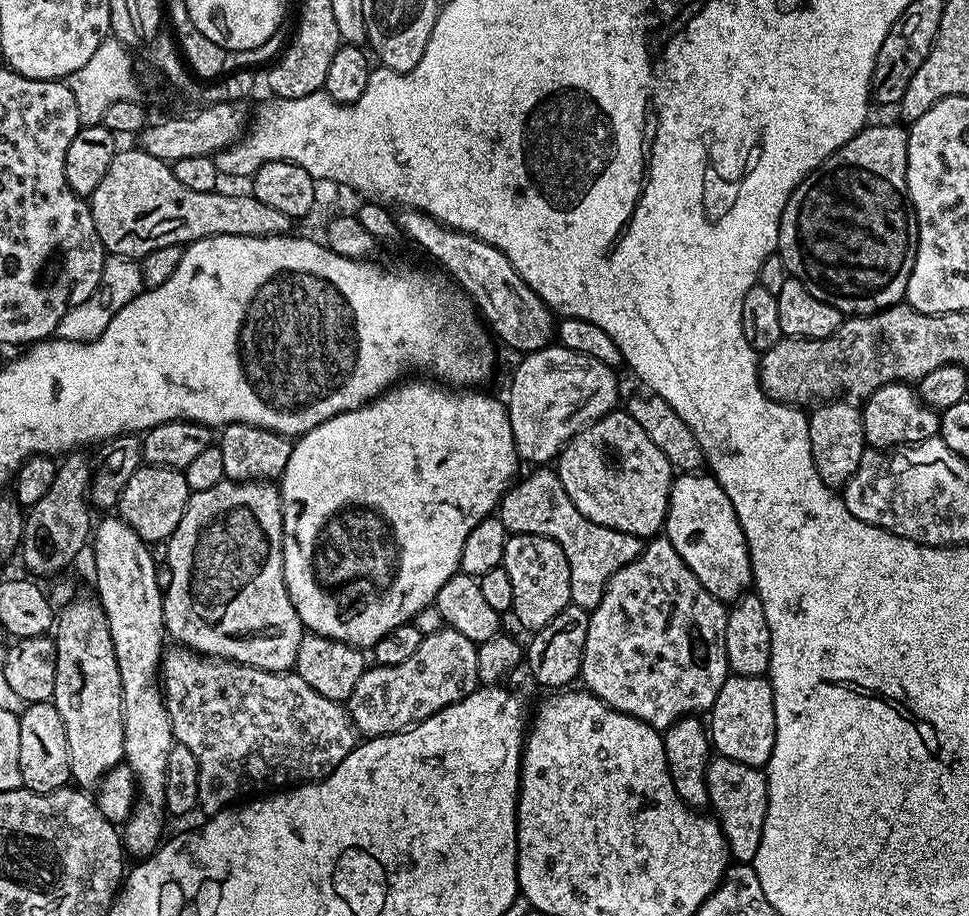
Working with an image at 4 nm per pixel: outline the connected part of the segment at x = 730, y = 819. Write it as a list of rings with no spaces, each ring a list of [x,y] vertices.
[[[717,755],[715,758],[709,759],[708,762],[708,798],[710,801],[711,811],[714,813],[715,819],[720,821],[720,829],[724,831],[724,837],[728,843],[728,850],[731,859],[736,862],[751,862],[751,860],[758,854],[758,846],[762,842],[762,826],[766,822],[766,806],[768,805],[768,777],[759,768],[751,768],[742,762],[734,762],[730,758]]]

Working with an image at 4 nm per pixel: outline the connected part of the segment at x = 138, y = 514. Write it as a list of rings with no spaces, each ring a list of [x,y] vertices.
[[[144,464],[138,470],[134,470],[130,482],[126,482],[126,490],[122,490],[120,495],[118,515],[145,542],[167,540],[174,534],[178,522],[182,522],[189,495],[188,483],[181,469]]]

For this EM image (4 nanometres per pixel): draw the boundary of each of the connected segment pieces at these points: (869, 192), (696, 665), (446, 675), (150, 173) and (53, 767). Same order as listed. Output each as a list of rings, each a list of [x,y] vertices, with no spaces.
[[[899,123],[874,124],[865,126],[848,144],[827,156],[792,191],[780,219],[778,254],[789,277],[848,318],[868,316],[901,303],[910,270],[914,270],[914,213],[906,182],[908,128]]]
[[[666,538],[649,539],[640,556],[634,558],[634,562],[630,562],[622,570],[618,570],[618,574],[614,574],[614,578],[610,578],[598,606],[591,609],[588,621],[590,630],[586,630],[586,650],[582,654],[582,666],[580,667],[580,676],[582,681],[584,680],[583,687],[614,710],[638,718],[652,728],[666,730],[674,721],[680,720],[683,716],[700,714],[703,708],[704,711],[711,709],[713,702],[718,698],[718,690],[722,690],[722,686],[729,678],[730,669],[726,658],[728,608],[721,601],[716,600],[710,594],[710,590],[706,590],[706,586],[702,586],[702,582],[698,582],[698,578],[690,570],[690,566],[686,566],[686,562],[678,554],[678,550],[674,550],[674,546]]]
[[[441,627],[439,632],[425,636],[414,655],[406,658],[406,662],[398,662],[398,666],[372,666],[358,678],[358,686],[354,686],[354,694],[346,702],[352,726],[361,737],[388,736],[392,732],[402,732],[421,720],[430,718],[446,706],[459,704],[464,697],[476,691],[480,684],[478,678],[478,645],[466,634],[458,634],[450,627]]]
[[[132,146],[125,152],[124,149],[117,151],[102,182],[98,182],[98,190],[92,192],[90,207],[105,253],[129,258],[143,258],[150,254],[150,250],[158,250],[158,246],[187,246],[193,240],[201,240],[207,236],[275,236],[287,233],[290,224],[290,217],[282,214],[282,210],[266,206],[266,202],[251,194],[231,196],[223,190],[203,192],[182,186],[182,182],[174,178],[171,167],[165,161],[154,158],[154,154],[146,154],[139,146]]]
[[[51,702],[29,704],[19,713],[18,766],[22,770],[22,785],[32,792],[53,792],[72,780],[70,750],[66,742],[66,726],[62,714]]]

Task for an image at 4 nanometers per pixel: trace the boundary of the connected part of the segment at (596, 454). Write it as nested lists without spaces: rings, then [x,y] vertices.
[[[613,410],[582,429],[564,445],[554,471],[570,494],[570,502],[590,522],[641,538],[655,537],[663,529],[674,469],[627,411]]]

